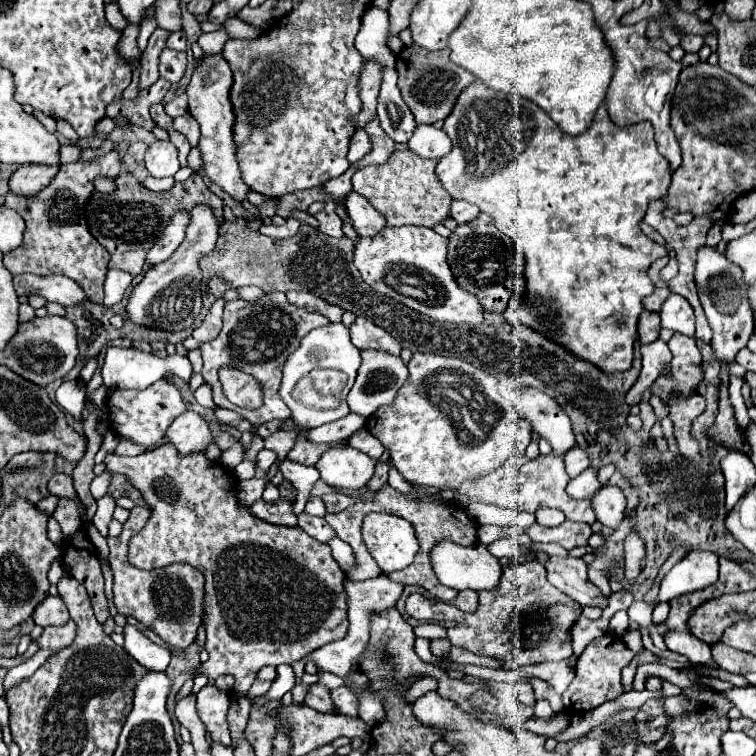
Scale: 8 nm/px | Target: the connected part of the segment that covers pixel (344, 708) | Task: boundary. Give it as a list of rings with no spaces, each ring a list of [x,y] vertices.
[[[347,686],[332,690],[331,698],[340,714],[358,717],[358,699]]]

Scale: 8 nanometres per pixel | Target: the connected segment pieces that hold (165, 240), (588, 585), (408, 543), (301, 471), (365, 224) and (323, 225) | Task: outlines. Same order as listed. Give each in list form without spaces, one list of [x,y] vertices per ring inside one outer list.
[[[188,210],[176,212],[176,214],[170,218],[168,226],[164,228],[162,236],[158,238],[158,242],[150,248],[150,252],[148,252],[148,256],[146,256],[146,262],[154,266],[154,264],[160,264],[160,262],[164,262],[166,258],[170,258],[172,252],[174,252],[174,250],[180,246],[180,242],[184,240],[188,224],[190,224],[190,212],[188,212]]]
[[[552,556],[546,564],[548,580],[554,582],[556,588],[564,590],[578,604],[590,604],[606,608],[608,598],[600,594],[600,590],[588,580],[588,566],[582,558],[558,558]]]
[[[368,514],[362,524],[362,538],[380,570],[404,570],[418,552],[412,524],[392,514]]]
[[[284,458],[284,460],[278,464],[278,470],[280,470],[280,472],[284,474],[284,478],[290,480],[292,486],[296,486],[296,490],[298,490],[298,496],[296,496],[296,500],[294,500],[294,514],[300,516],[300,514],[304,512],[306,500],[310,498],[312,486],[314,486],[314,482],[320,478],[320,474],[318,474],[316,468],[298,464],[298,462],[288,460],[288,458]]]
[[[350,192],[346,196],[346,210],[354,222],[356,232],[364,238],[372,238],[376,236],[382,228],[384,228],[384,218],[370,206],[368,198],[364,198],[358,192]]]
[[[330,200],[330,202],[326,202],[324,210],[316,214],[318,230],[320,230],[322,234],[338,236],[338,238],[344,236],[344,234],[342,234],[342,220],[340,220],[340,216],[336,214],[336,208],[338,208],[338,206],[340,206],[338,200]]]

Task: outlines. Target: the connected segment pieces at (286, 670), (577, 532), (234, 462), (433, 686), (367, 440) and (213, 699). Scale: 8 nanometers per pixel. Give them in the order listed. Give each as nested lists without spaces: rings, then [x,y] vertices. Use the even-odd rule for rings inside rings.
[[[290,664],[278,666],[276,672],[278,672],[278,676],[276,676],[276,680],[272,682],[270,690],[268,690],[264,696],[256,696],[256,698],[250,700],[250,704],[252,704],[254,708],[260,708],[260,706],[264,706],[264,704],[268,704],[268,702],[274,702],[274,700],[280,700],[280,698],[282,698],[288,690],[292,690],[292,686],[296,684],[296,680],[294,680],[294,670],[292,670]]]
[[[564,520],[556,528],[546,528],[546,526],[540,526],[540,524],[532,524],[526,532],[532,538],[532,542],[538,542],[538,544],[556,542],[556,544],[564,546],[566,550],[586,546],[588,538],[592,536],[592,530],[590,530],[588,524],[570,522],[570,520]]]
[[[236,443],[226,450],[226,452],[223,452],[221,460],[224,466],[233,470],[243,460],[243,450],[241,444]]]
[[[423,678],[412,685],[412,687],[405,693],[404,700],[409,703],[414,703],[420,696],[423,696],[426,692],[436,690],[437,688],[438,681],[435,678]]]
[[[360,430],[360,432],[356,432],[356,434],[352,434],[352,438],[350,438],[350,446],[354,446],[354,448],[358,448],[360,452],[364,452],[364,454],[368,454],[370,458],[374,458],[374,460],[378,460],[380,456],[382,456],[382,452],[384,452],[384,446],[380,444],[380,440],[376,440],[368,430]]]
[[[208,684],[198,694],[198,716],[204,726],[212,732],[212,742],[230,744],[230,724],[228,724],[228,710],[230,710],[230,694],[218,690],[216,686]]]

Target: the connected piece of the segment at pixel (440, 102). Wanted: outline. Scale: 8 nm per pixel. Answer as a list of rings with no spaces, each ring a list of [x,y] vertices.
[[[416,44],[410,48],[404,48],[398,54],[398,76],[400,76],[398,86],[400,86],[402,98],[412,110],[416,124],[434,124],[438,120],[444,120],[454,108],[456,96],[476,80],[470,72],[466,72],[464,68],[460,68],[450,60],[448,48],[428,52]]]

